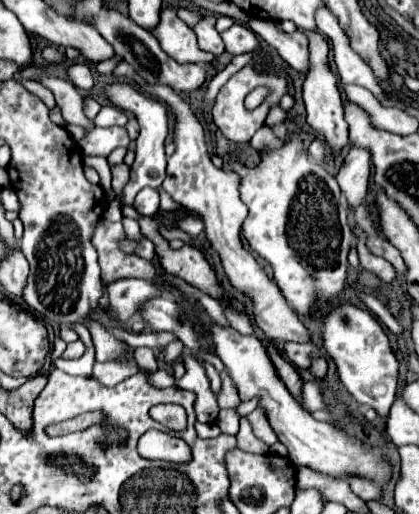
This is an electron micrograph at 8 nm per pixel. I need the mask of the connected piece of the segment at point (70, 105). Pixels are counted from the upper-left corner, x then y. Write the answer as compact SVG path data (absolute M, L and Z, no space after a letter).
M44 76L44 78L36 78L36 80L40 80L44 86L48 86L54 92L56 102L62 108L64 120L68 124L76 124L76 126L84 128L86 134L92 132L94 122L84 116L84 112L82 112L82 96L78 94L76 86L70 80L66 80L66 78L62 80L62 78L54 78L54 76Z

